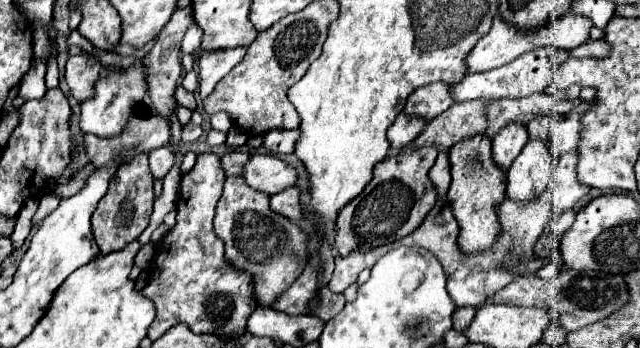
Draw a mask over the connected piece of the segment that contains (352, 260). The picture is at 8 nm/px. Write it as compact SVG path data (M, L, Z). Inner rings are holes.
M381 246L381 248L369 250L367 254L351 252L347 258L335 256L335 272L331 276L331 290L343 292L349 284L353 284L357 280L361 270L373 268L373 264L387 252L389 252L389 246Z

